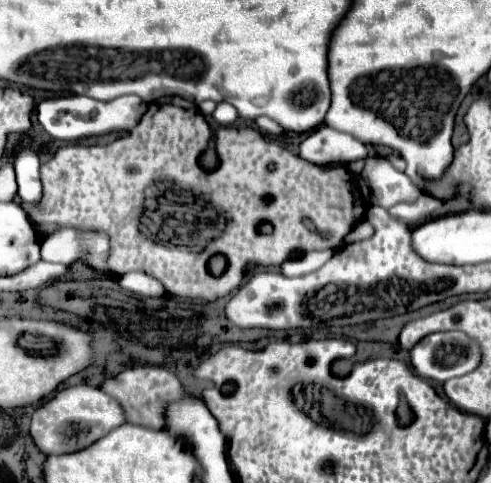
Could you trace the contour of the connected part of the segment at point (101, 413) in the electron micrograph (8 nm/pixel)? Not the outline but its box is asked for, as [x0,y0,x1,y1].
[30,385,124,455]

